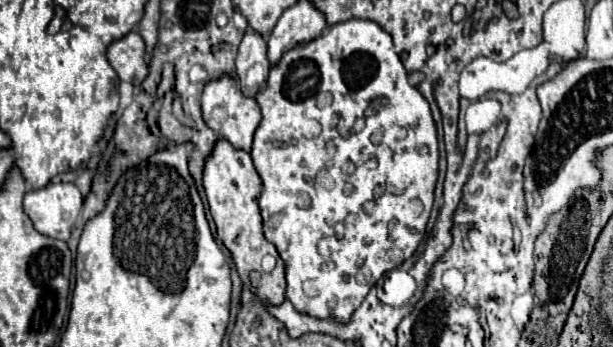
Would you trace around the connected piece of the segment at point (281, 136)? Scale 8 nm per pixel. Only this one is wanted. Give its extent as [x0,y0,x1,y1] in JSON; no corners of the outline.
[251,19,437,321]

